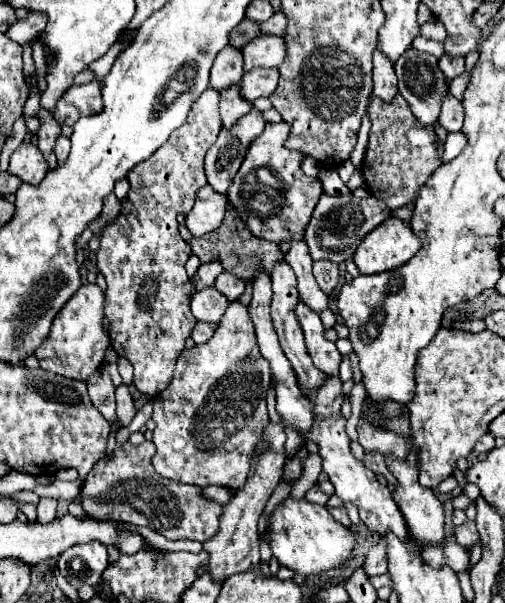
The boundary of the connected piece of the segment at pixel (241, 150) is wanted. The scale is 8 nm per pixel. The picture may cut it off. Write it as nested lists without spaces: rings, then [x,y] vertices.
[[[253,107],[251,112],[242,116],[232,128],[222,128],[218,134],[216,144],[208,150],[204,160],[204,170],[208,176],[208,184],[226,194],[232,178],[236,176],[246,150],[250,148],[252,140],[260,136],[264,130],[264,118],[261,111]]]

